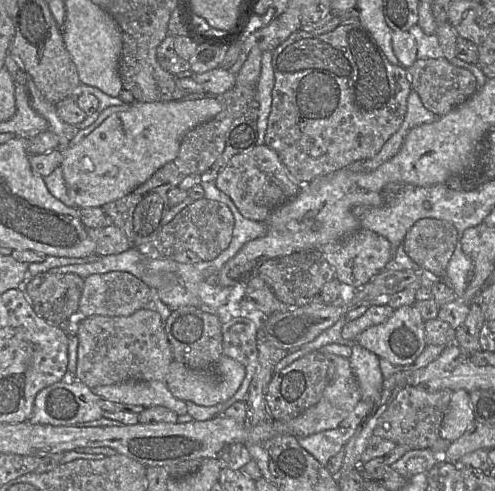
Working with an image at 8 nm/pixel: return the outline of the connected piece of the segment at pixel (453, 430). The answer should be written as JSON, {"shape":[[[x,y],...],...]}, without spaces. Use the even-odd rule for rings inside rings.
{"shape":[[[463,389],[454,391],[440,427],[440,437],[452,443],[474,423],[469,392]]]}

